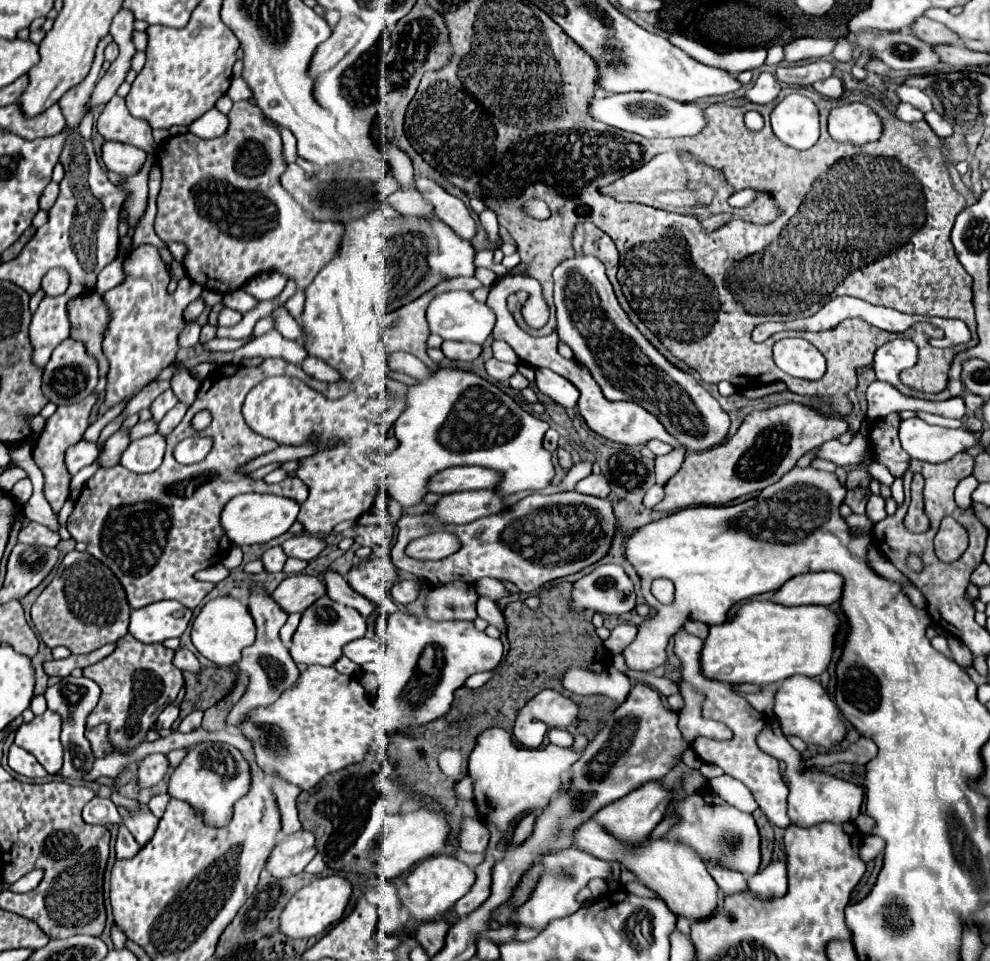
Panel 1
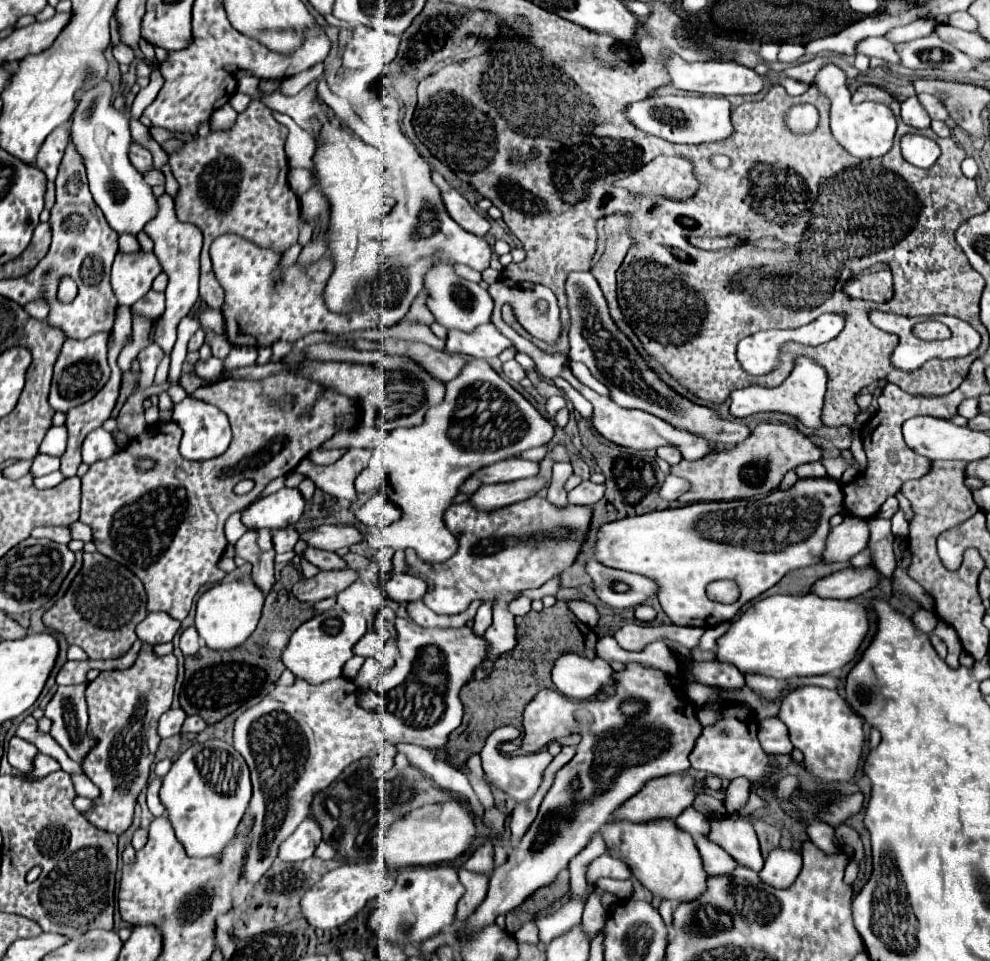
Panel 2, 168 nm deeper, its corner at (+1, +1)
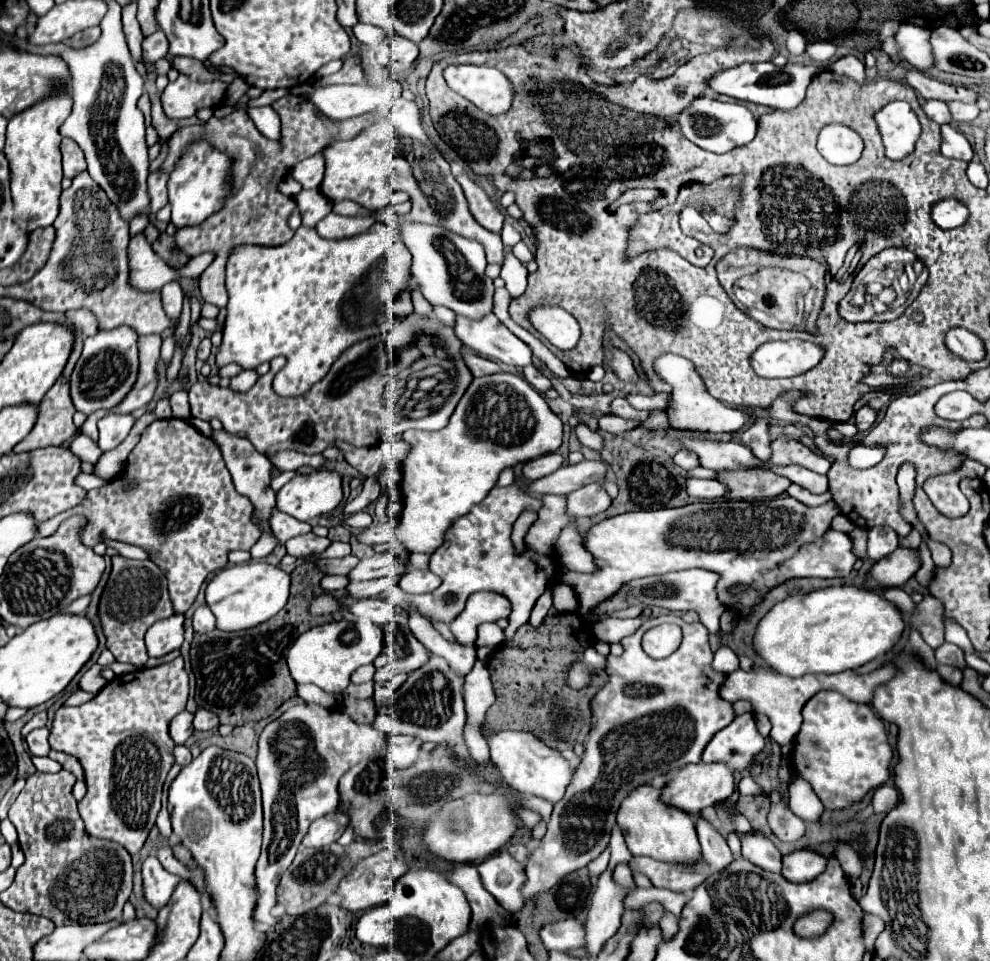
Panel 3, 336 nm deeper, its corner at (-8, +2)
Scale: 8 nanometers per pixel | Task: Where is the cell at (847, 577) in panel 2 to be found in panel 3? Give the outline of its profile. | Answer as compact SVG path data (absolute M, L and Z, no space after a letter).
M898 547L888 557L880 559L870 569L872 585L878 587L900 587L904 585L922 565L920 549L904 549Z

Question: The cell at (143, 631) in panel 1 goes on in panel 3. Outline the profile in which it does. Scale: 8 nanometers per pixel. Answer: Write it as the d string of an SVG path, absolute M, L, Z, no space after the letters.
M174 615L164 621L156 621L146 633L146 647L150 657L164 657L166 653L180 649L184 641L184 615Z

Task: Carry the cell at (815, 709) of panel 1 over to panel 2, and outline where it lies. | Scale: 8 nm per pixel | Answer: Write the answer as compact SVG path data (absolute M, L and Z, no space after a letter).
M805 686L791 690L781 700L779 718L789 728L793 746L803 752L807 770L811 774L819 776L823 782L849 780L853 776L859 766L865 742L863 720L847 706L847 702L835 690L821 686Z

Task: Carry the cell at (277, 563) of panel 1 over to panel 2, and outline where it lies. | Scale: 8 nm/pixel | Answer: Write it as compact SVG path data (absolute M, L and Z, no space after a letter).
M295 528L273 532L273 546L275 546L277 552L289 552L289 550L293 550L297 540L299 540L299 534L295 532Z

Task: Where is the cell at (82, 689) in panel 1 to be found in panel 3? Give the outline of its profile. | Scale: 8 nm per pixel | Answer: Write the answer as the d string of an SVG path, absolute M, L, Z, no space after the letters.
M78 689L74 695L70 695L70 697L66 699L66 705L70 705L70 707L76 707L76 705L82 705L82 703L90 701L92 697L94 697L94 693L88 693L88 691L82 691L82 689Z

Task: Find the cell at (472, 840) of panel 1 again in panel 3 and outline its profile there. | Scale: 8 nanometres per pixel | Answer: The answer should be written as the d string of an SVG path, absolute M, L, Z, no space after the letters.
M502 849L488 857L486 861L478 863L478 871L484 887L508 913L516 913L522 909L524 905L522 887L526 883L522 863L518 863Z

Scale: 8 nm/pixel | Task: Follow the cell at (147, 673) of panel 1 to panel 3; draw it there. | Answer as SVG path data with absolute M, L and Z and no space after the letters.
M178 657L154 669L128 673L120 683L114 677L92 701L56 711L50 747L74 755L86 771L88 793L78 801L78 811L88 835L120 843L132 855L142 849L160 813L162 785L174 765L168 723L184 711L186 701L188 673Z

